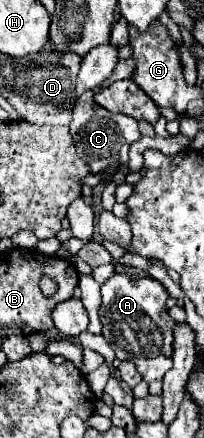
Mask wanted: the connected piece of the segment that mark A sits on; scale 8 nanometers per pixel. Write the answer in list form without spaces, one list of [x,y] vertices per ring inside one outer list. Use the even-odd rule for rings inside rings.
[[[116,272],[102,284],[102,336],[112,344],[118,360],[130,358],[136,364],[148,384],[162,380],[172,368],[172,326],[176,326],[176,320],[168,314],[168,298],[170,294],[166,286],[150,276],[134,278],[130,274]]]

